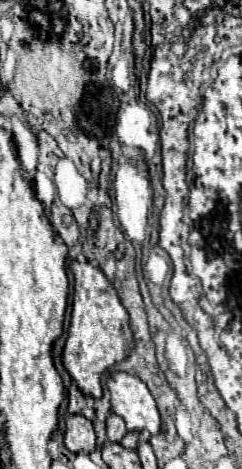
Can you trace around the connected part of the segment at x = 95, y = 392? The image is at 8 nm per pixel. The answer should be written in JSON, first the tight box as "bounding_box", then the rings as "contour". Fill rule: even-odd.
{"bounding_box":[61,262,133,398],"contour":[[[71,262],[69,268],[75,276],[73,312],[71,312],[69,336],[63,348],[61,362],[85,396],[101,398],[103,372],[111,368],[115,362],[121,362],[123,358],[127,358],[127,354],[133,348],[133,334],[129,330],[129,314],[119,302],[117,292],[113,290],[105,274],[101,274],[99,268],[91,266],[89,262],[85,264]]]}

